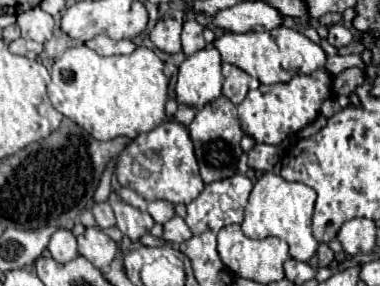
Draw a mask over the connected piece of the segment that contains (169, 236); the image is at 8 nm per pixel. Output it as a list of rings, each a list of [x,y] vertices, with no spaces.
[[[174,216],[170,218],[166,224],[164,224],[164,232],[162,232],[162,240],[170,242],[170,244],[182,244],[184,240],[188,240],[192,236],[190,228],[186,226],[186,222],[180,218],[180,216]]]

